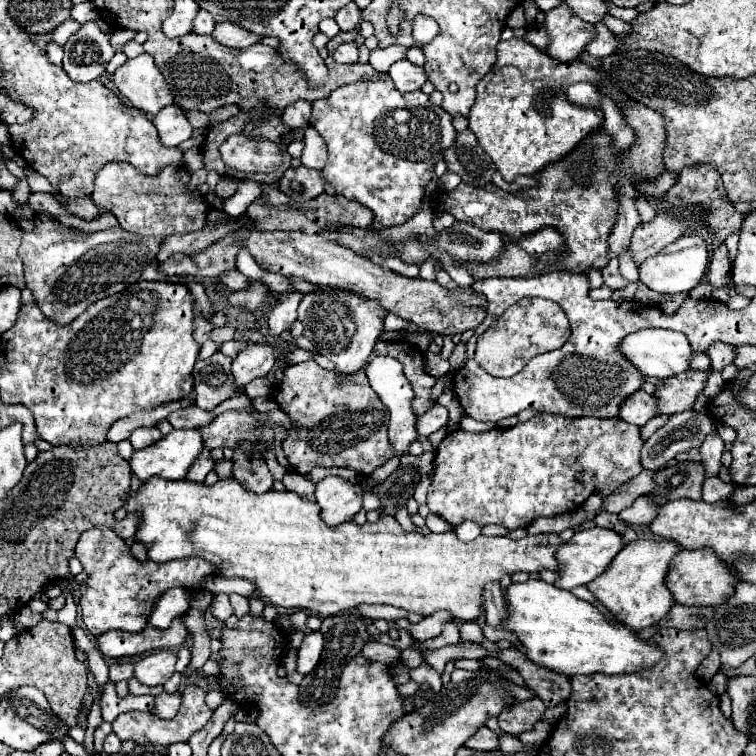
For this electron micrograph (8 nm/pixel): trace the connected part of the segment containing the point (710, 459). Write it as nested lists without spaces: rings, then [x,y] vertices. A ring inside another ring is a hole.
[[[712,432],[706,436],[704,444],[700,446],[702,464],[706,468],[706,476],[716,476],[720,470],[720,456],[724,452],[724,440],[718,432]]]

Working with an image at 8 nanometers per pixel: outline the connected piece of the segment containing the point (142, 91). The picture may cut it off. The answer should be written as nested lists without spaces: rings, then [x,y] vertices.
[[[148,53],[126,60],[112,74],[112,82],[132,108],[148,116],[158,114],[158,110],[174,102],[160,70]]]

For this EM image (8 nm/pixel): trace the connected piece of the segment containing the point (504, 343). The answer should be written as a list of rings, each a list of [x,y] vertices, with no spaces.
[[[524,298],[510,306],[498,322],[478,338],[476,362],[492,376],[514,376],[534,356],[560,348],[570,338],[570,322],[564,310],[552,300]]]

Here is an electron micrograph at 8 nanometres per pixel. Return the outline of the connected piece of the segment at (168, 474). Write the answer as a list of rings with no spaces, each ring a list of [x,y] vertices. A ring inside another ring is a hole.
[[[196,428],[172,430],[160,442],[136,450],[130,458],[130,468],[140,480],[146,480],[150,476],[160,476],[164,480],[182,480],[202,450],[202,434]]]

